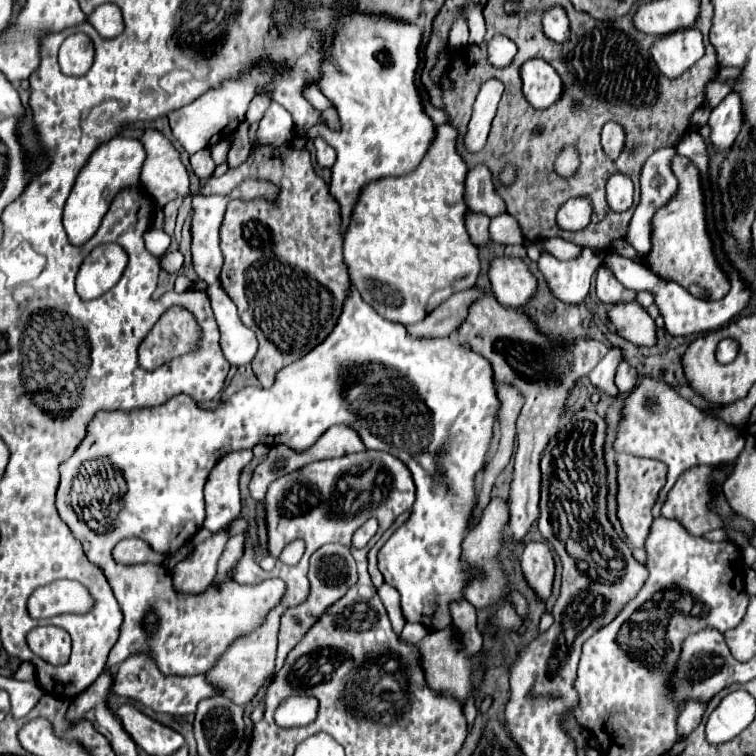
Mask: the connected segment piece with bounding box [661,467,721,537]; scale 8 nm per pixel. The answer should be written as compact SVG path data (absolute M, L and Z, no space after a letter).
M693 467L685 471L663 503L661 517L679 521L687 533L703 535L709 529L719 529L721 519L709 511L709 487L705 479L713 467Z

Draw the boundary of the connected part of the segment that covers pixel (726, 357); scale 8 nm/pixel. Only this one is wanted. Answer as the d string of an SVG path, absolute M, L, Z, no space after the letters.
M723 339L723 341L719 341L719 345L717 345L715 357L717 357L719 363L725 365L725 363L731 363L731 361L737 357L737 351L739 351L737 341L733 341L733 339Z

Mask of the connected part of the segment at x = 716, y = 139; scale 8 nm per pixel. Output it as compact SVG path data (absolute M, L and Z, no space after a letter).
M729 93L709 115L707 121L711 129L711 145L715 151L727 151L735 137L737 131L741 129L741 99L737 93Z

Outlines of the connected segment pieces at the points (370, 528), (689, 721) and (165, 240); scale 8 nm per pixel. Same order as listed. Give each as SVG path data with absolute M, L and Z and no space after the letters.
M375 518L368 519L352 536L352 545L356 548L364 547L376 534L378 522Z
M687 703L681 711L681 715L677 717L677 739L683 741L687 739L699 725L701 715L705 711L703 703Z
M151 229L145 233L145 245L151 255L163 257L169 247L169 235L163 229Z

